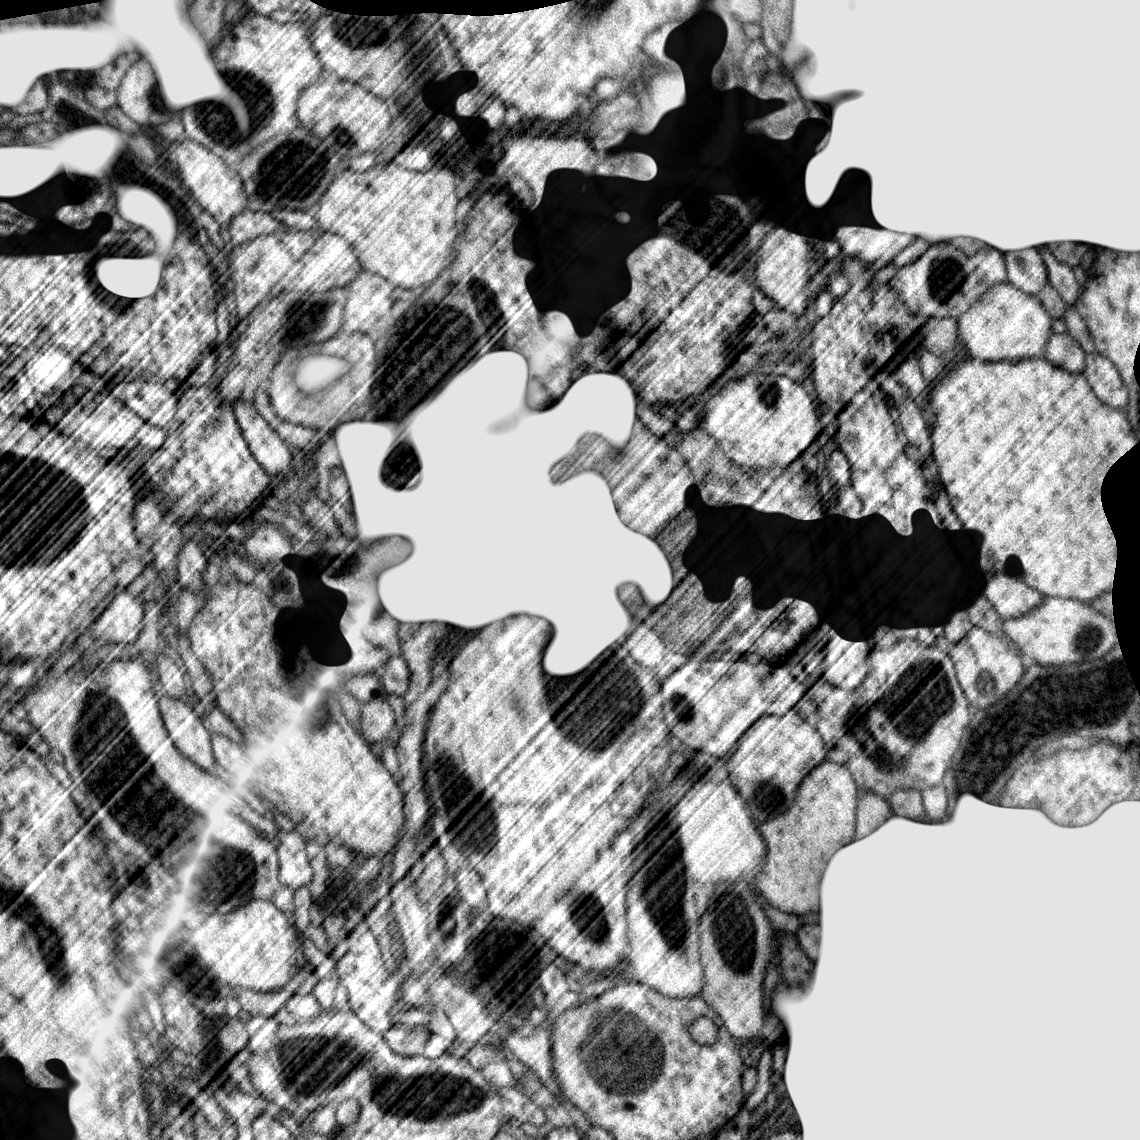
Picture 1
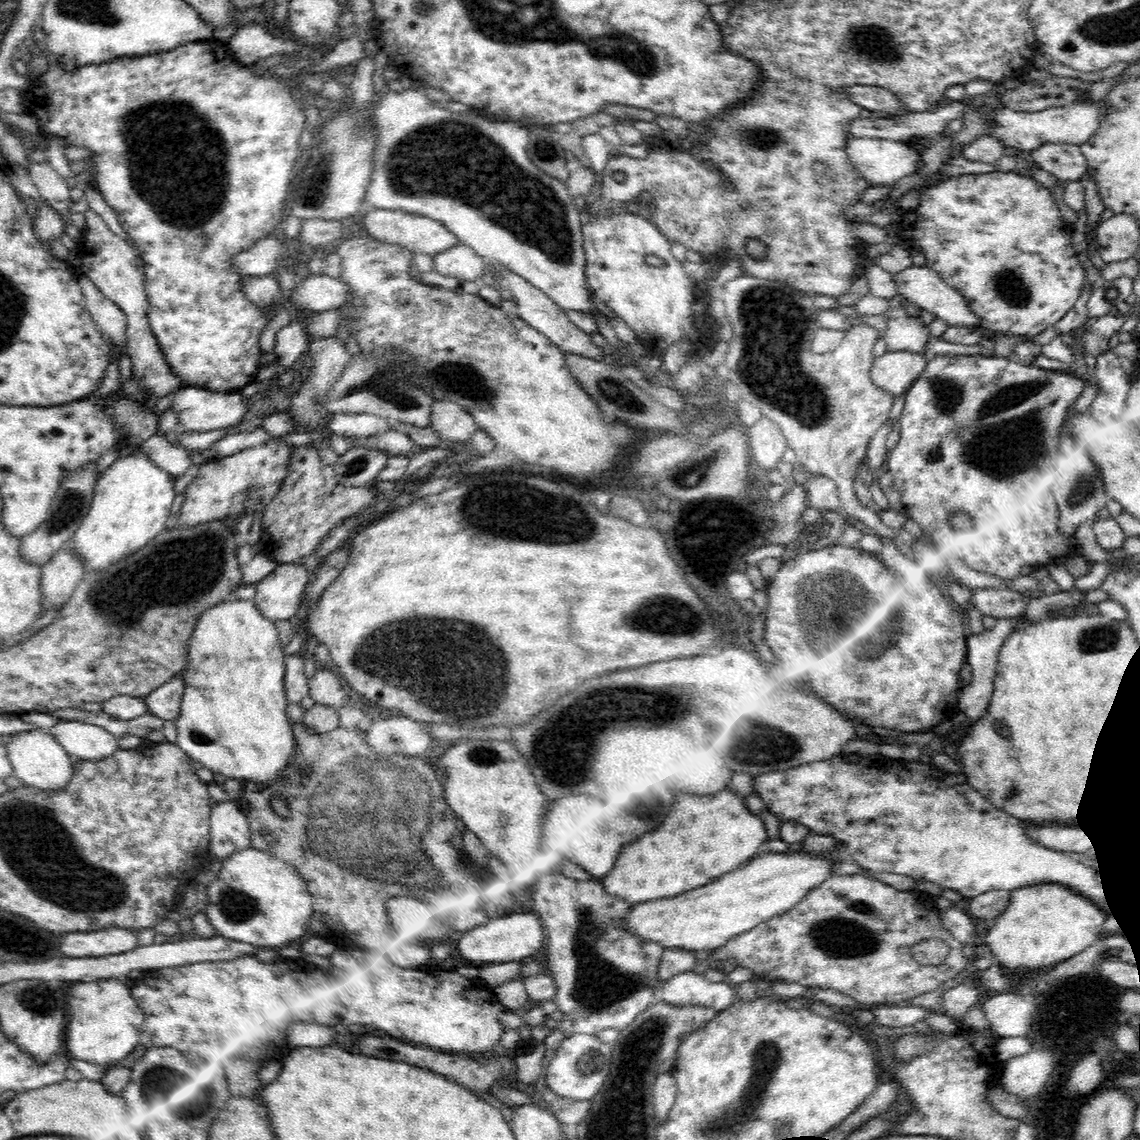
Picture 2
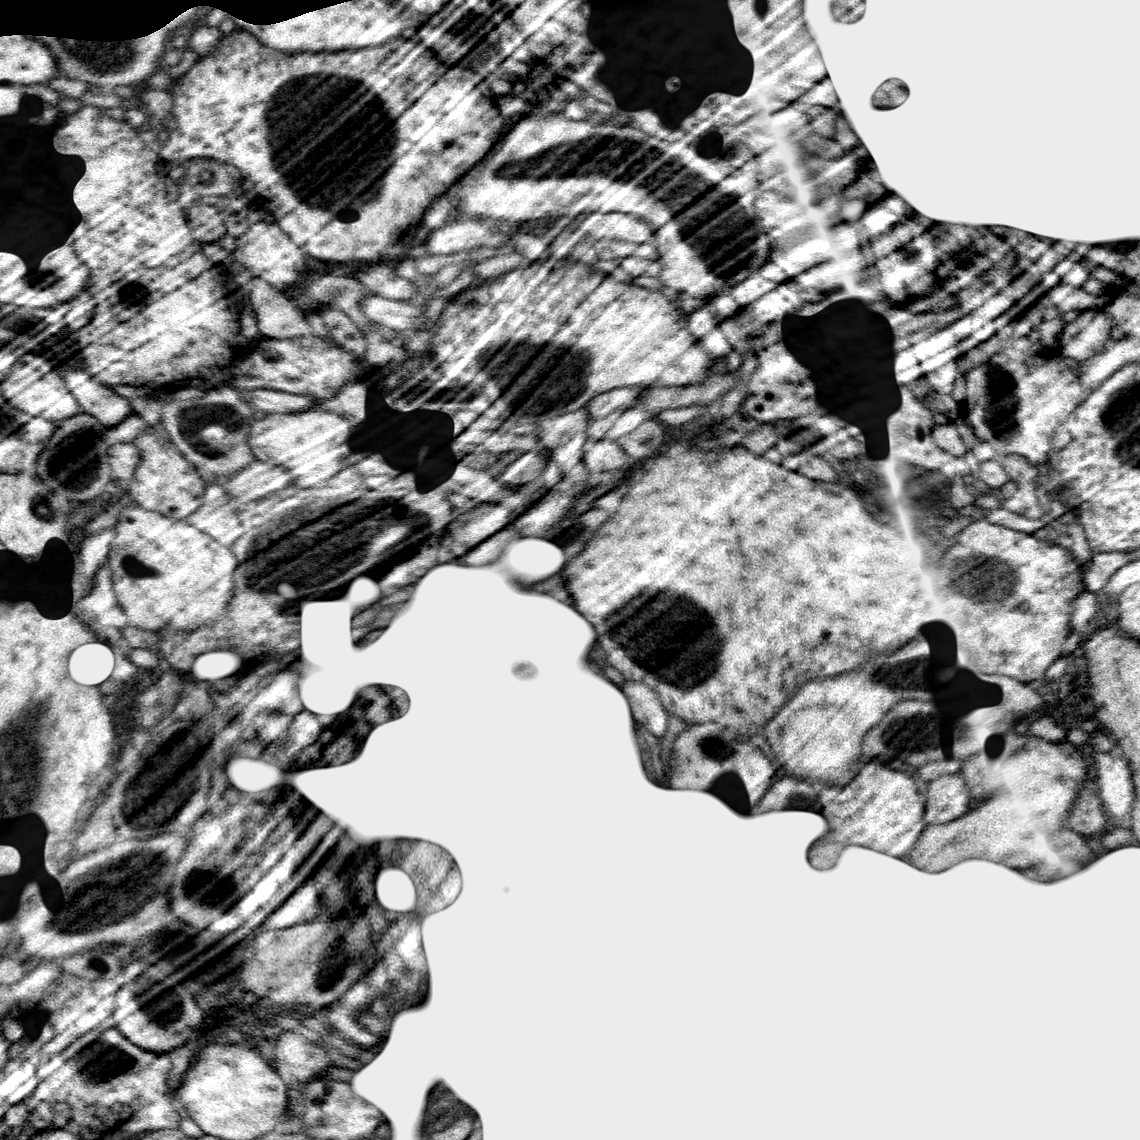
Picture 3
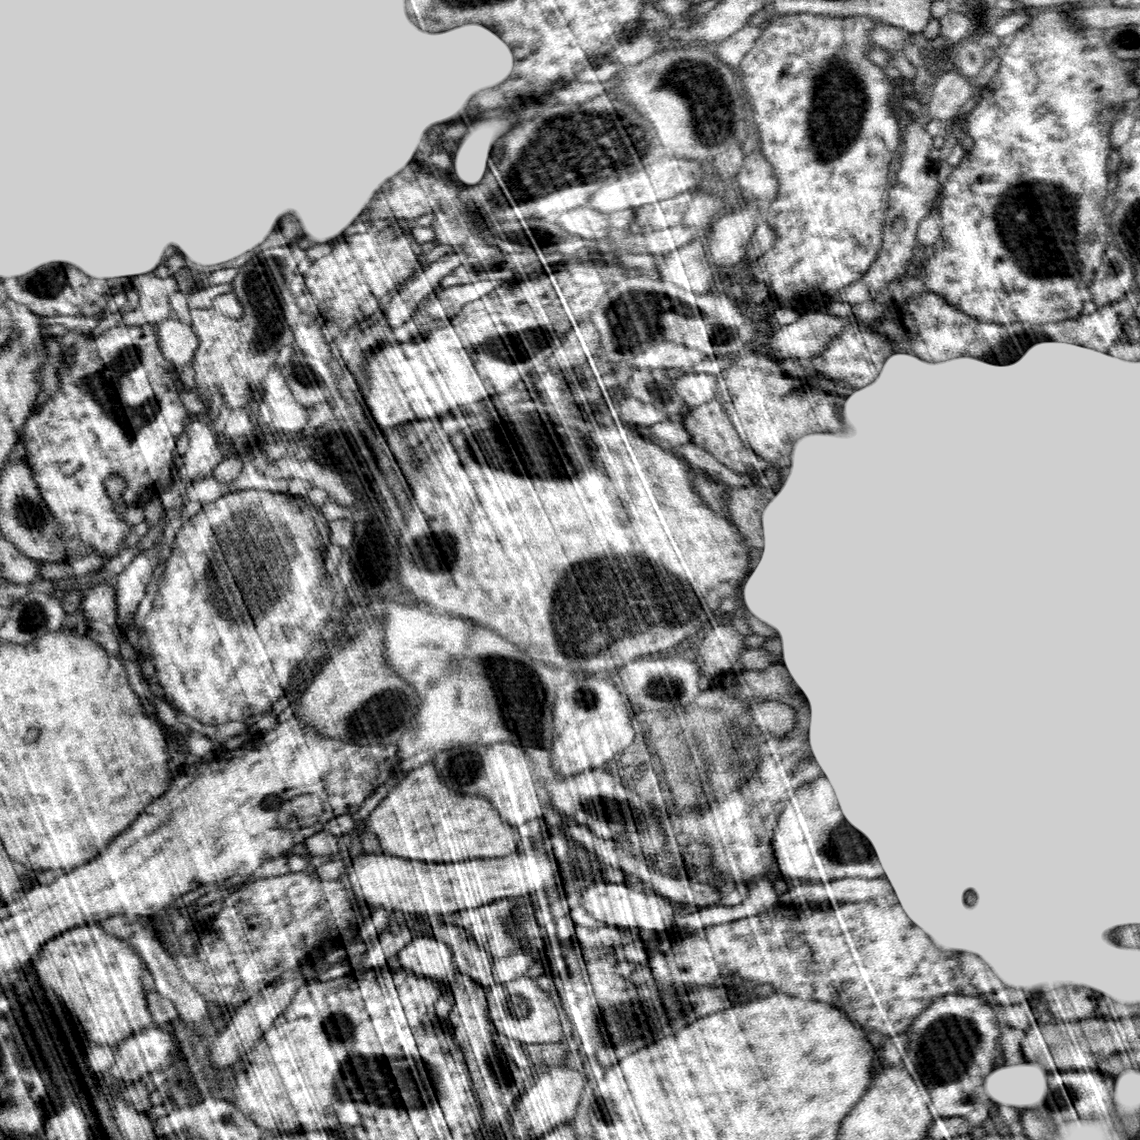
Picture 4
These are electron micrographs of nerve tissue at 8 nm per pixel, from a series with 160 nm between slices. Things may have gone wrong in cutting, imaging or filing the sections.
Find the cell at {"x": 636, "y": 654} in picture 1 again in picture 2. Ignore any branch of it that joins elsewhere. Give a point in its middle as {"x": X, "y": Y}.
{"x": 396, "y": 735}

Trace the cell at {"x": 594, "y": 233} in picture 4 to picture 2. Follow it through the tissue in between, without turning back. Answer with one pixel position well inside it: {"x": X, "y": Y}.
{"x": 460, "y": 262}

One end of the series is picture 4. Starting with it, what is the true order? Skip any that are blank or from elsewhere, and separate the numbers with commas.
4, 2, 1, 3

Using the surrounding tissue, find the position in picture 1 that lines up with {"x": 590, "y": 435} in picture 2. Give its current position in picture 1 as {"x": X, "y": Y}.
{"x": 390, "y": 860}

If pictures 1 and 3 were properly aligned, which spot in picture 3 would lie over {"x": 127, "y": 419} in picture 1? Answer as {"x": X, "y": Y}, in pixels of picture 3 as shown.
{"x": 273, "y": 287}

